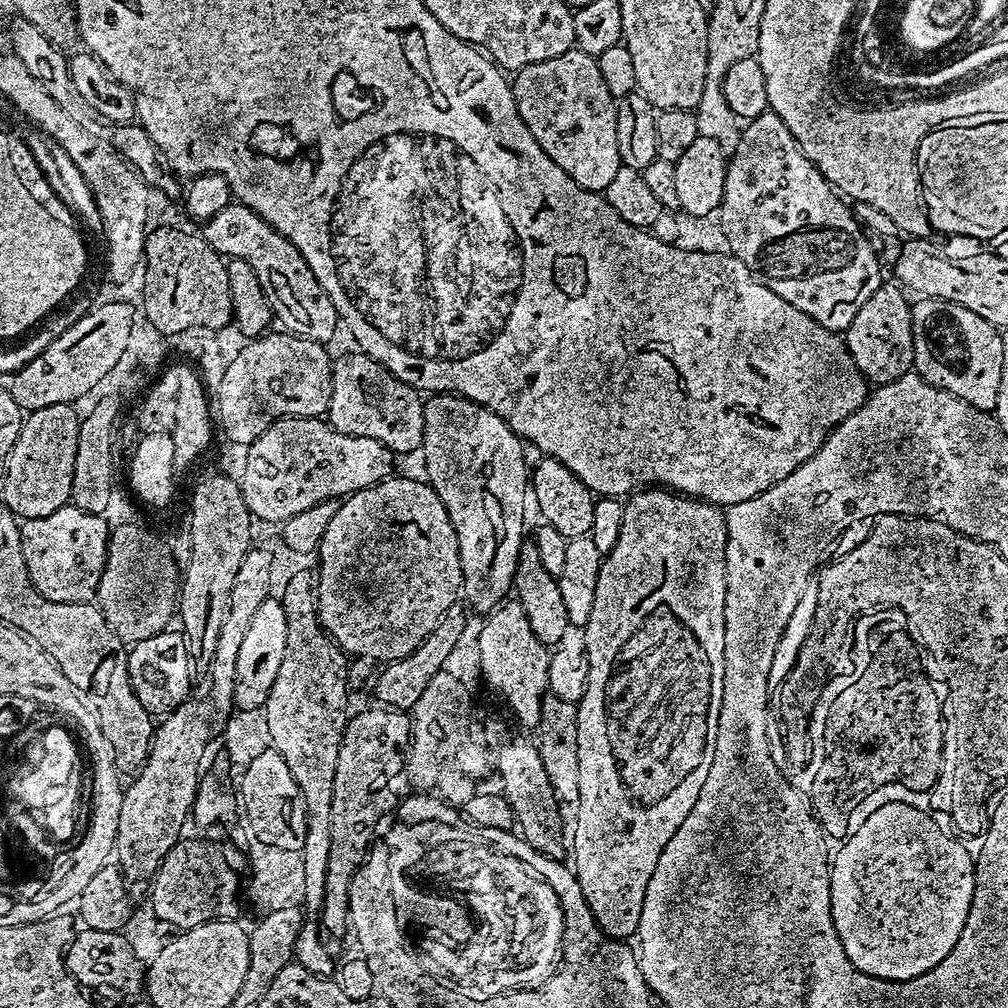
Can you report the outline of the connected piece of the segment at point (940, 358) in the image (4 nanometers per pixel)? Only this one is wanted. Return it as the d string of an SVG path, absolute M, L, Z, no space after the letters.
M917 299L911 305L915 375L930 386L964 400L977 410L995 409L998 382L1002 378L1000 332L972 310L945 300Z

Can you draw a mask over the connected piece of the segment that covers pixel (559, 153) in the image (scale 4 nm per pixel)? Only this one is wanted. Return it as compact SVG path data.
M569 54L521 68L514 76L514 95L518 114L541 151L579 188L603 193L622 162L618 154L617 101L606 90L595 59Z

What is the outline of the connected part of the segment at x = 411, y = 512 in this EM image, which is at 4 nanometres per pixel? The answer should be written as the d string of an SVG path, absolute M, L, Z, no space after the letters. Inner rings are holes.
M392 477L385 483L378 486L368 487L366 490L358 491L341 504L335 505L323 517L324 521L319 521L316 529L316 536L313 538L312 549L309 550L306 559L308 566L308 578L312 585L308 588L308 604L312 607L310 619L312 626L328 646L340 657L345 665L361 664L362 667L371 669L372 659L381 660L381 665L391 666L393 664L403 664L411 656L416 656L422 642L434 630L441 618L450 610L452 604L457 603L462 592L464 575L462 574L462 562L458 554L458 538L454 532L454 526L450 522L450 514L446 514L446 506L438 498L438 494L427 482L414 482L412 480L398 481L397 477Z

